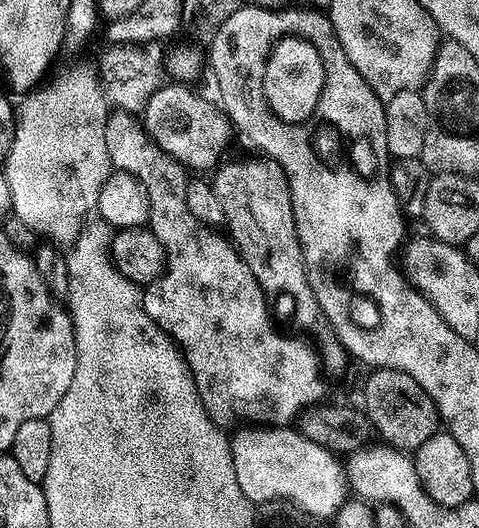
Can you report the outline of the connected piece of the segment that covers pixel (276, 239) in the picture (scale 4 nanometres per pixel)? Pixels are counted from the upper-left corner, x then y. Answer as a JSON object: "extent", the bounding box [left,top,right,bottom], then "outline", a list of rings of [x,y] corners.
{"extent":[210,156,321,326],"outline":[[[255,156],[256,158],[236,158],[233,162],[221,161],[211,175],[210,181],[214,192],[218,192],[218,200],[222,200],[224,226],[227,237],[233,246],[240,251],[240,259],[254,272],[254,280],[258,280],[264,289],[264,295],[270,300],[270,309],[277,319],[284,318],[288,310],[296,317],[300,326],[312,326],[321,321],[320,305],[316,303],[314,292],[308,283],[308,273],[304,267],[302,248],[298,240],[298,232],[294,224],[294,208],[288,187],[288,177],[272,158]]]}

